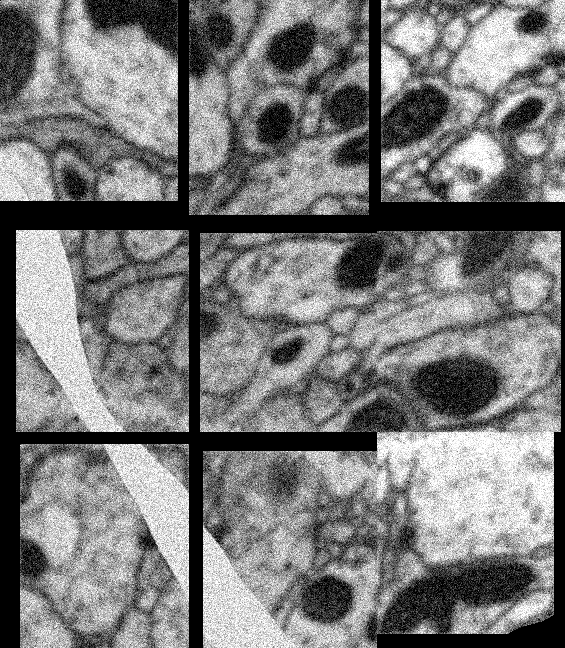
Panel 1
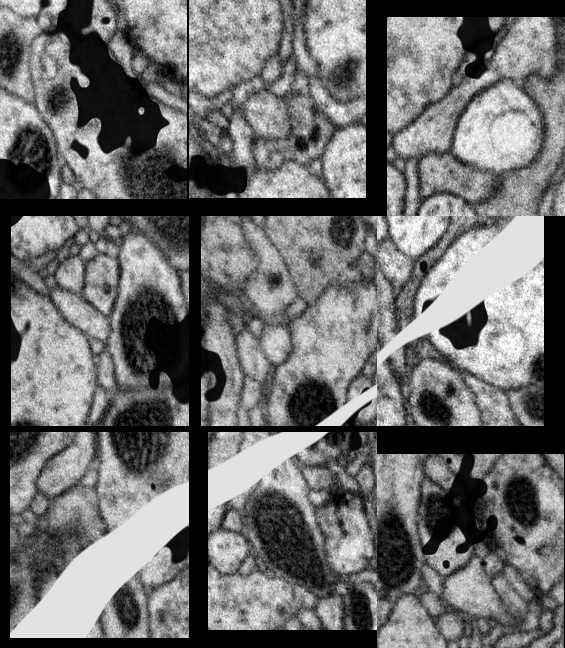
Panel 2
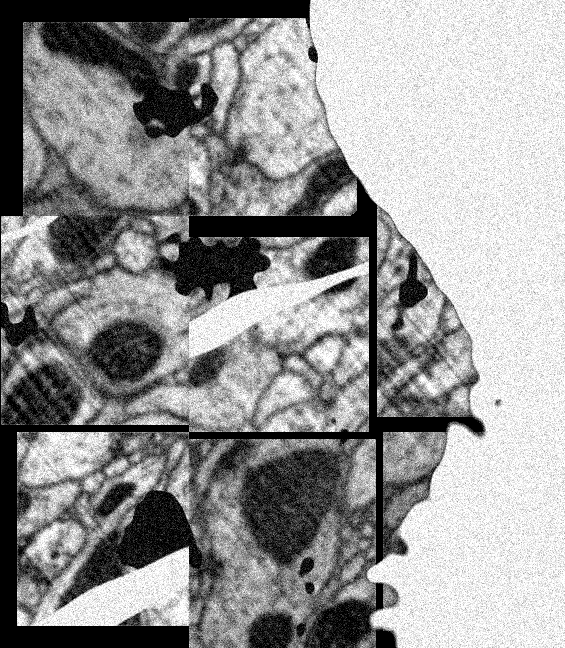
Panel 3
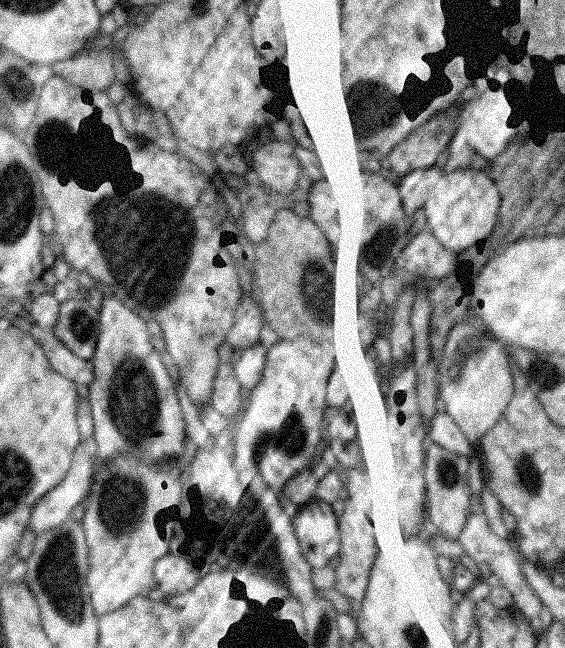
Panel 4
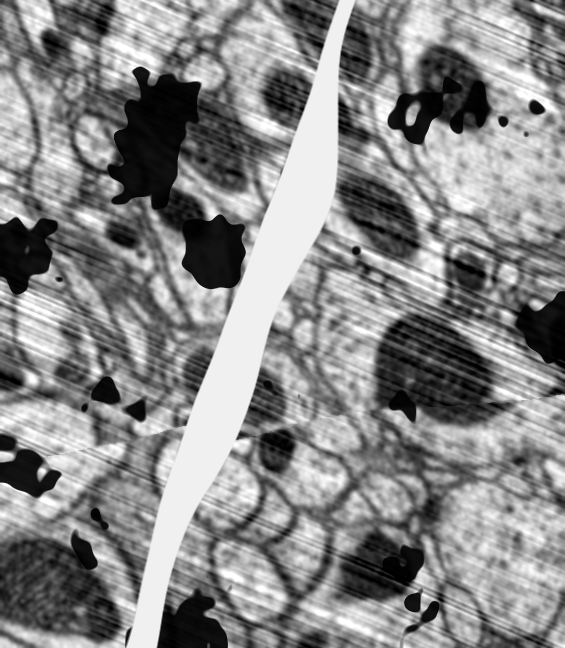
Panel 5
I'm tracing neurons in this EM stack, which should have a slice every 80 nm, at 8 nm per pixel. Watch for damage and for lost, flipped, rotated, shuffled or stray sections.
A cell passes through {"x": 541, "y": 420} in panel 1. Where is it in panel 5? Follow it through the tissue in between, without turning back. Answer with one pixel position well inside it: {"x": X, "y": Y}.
{"x": 384, "y": 101}

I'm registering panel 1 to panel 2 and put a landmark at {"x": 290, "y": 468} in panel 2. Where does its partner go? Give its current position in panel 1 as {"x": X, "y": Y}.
{"x": 428, "y": 271}

